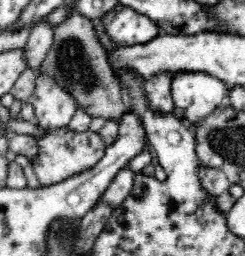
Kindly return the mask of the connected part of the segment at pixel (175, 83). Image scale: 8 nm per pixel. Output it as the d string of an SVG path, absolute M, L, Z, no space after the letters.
M182 71L172 76L170 91L175 109L186 110L186 120L193 130L212 111L226 104L229 96L226 84L204 71Z

